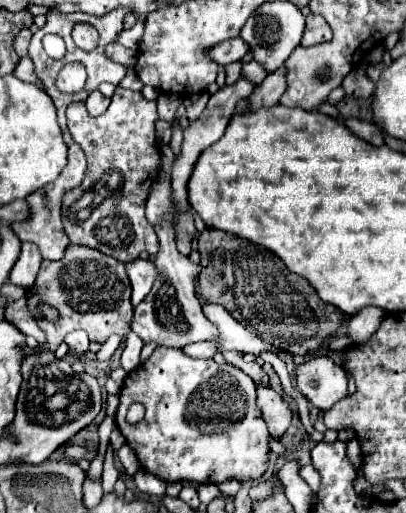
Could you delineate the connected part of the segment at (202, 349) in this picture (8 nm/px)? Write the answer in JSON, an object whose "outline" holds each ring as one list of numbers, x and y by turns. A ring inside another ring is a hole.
{"outline":[[196,343,196,345,184,347,182,351,194,359,208,359,208,357,214,357,216,345,214,343]]}

